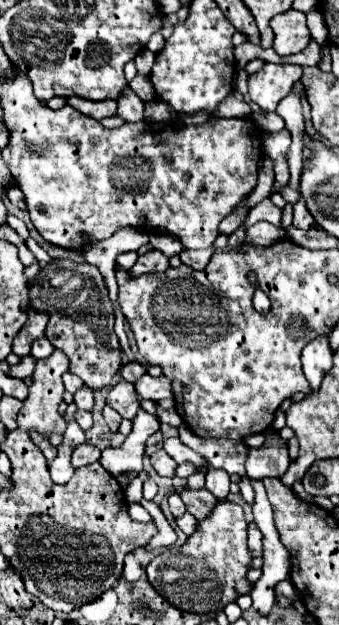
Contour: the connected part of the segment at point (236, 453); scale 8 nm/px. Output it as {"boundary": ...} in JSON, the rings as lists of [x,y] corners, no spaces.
{"boundary":[[[183,422],[179,426],[179,440],[189,446],[191,450],[199,452],[203,458],[207,458],[207,462],[211,464],[211,468],[221,468],[225,470],[229,476],[238,474],[243,476],[246,474],[245,461],[248,452],[248,446],[243,440],[205,440],[193,434],[193,430]]]}

